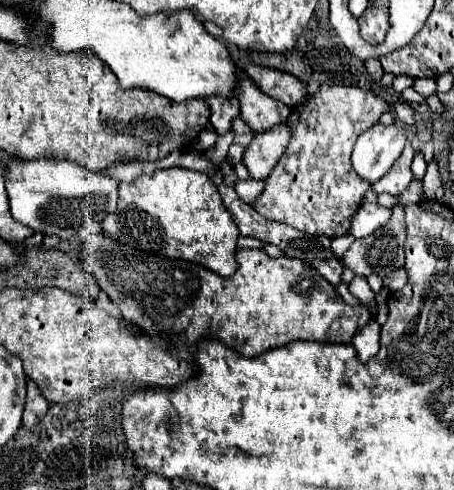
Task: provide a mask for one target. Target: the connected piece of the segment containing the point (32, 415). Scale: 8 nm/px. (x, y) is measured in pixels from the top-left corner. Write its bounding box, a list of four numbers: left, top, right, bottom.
[23,381,49,427]

